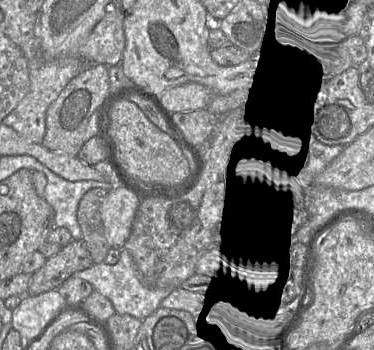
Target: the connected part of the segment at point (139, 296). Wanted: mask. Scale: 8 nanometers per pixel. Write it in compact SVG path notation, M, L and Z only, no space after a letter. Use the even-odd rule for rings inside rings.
M123 248L120 250L120 259L115 265L107 265L104 262L93 264L88 269L77 272L72 276L76 276L88 282L94 291L107 298L111 302L115 313L130 315L140 320L154 313L171 291L176 290L148 289L144 287L135 274L135 264L132 256Z

